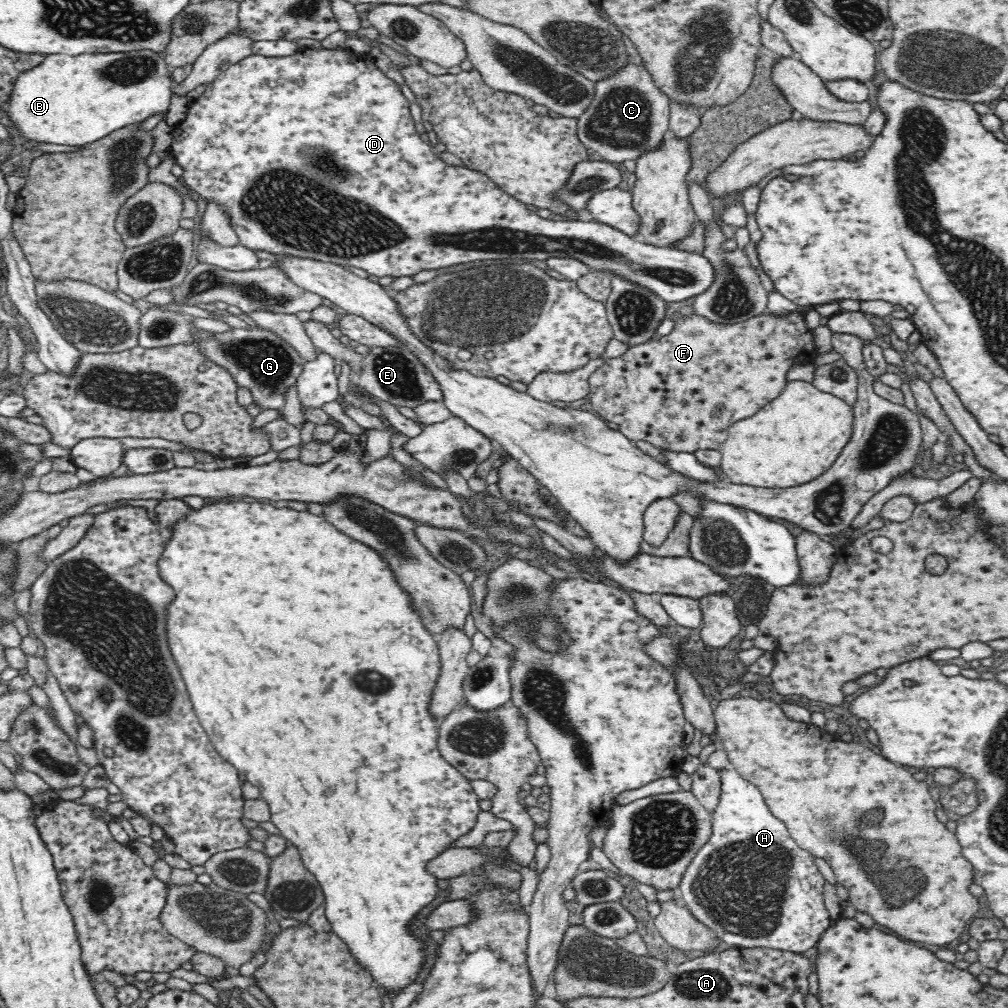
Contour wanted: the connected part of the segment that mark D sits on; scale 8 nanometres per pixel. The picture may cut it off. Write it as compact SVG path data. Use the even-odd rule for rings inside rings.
M305 48L285 57L267 57L251 54L237 64L228 66L214 82L207 84L201 96L188 104L186 118L174 126L174 140L170 149L175 161L185 168L183 174L188 189L194 189L208 201L222 203L230 213L230 223L240 239L249 249L267 250L273 254L284 253L298 257L314 258L345 267L356 266L377 277L414 276L426 268L442 268L452 264L496 258L576 258L590 266L591 270L610 269L625 280L646 285L650 291L658 293L664 302L682 302L708 290L716 281L716 267L710 259L700 253L670 249L668 246L648 244L639 238L631 237L621 230L601 223L580 220L544 219L530 211L523 202L510 196L496 182L484 173L472 170L466 165L447 164L418 133L414 119L410 115L410 103L404 97L400 85L390 80L375 62L367 55L342 48Z

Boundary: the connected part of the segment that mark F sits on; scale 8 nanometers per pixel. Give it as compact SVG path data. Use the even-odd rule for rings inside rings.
M795 307L793 312L784 314L783 316L765 312L760 316L750 318L750 320L738 322L738 324L724 325L714 324L701 316L694 316L685 311L679 313L675 316L674 330L670 334L661 336L658 340L652 339L650 342L628 347L620 357L605 360L605 363L590 375L590 392L588 398L591 406L605 420L616 424L618 426L617 431L627 436L634 443L646 441L674 452L695 453L702 449L717 450L726 440L727 430L730 426L735 422L744 420L744 418L754 416L758 410L766 406L769 402L772 402L782 392L782 389L788 382L786 373L792 365L805 364L817 355L811 330L804 323L803 317L804 313L801 311L801 308Z

